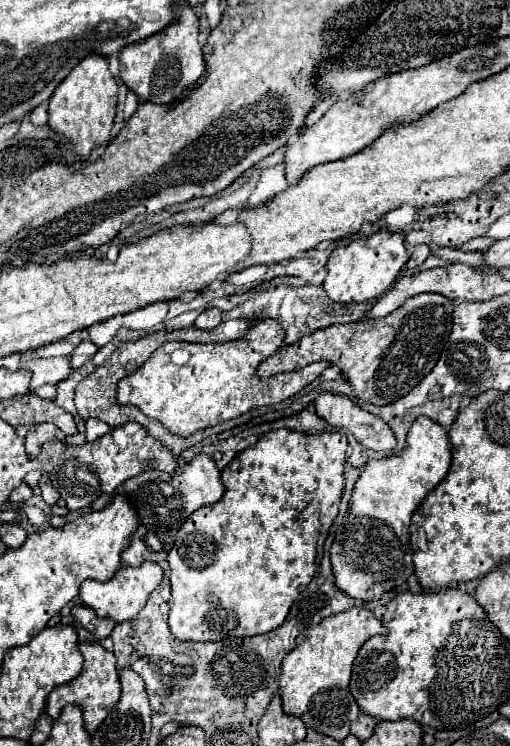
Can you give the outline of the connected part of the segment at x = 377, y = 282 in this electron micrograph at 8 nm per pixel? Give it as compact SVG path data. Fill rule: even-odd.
M378 230L368 238L360 238L348 246L334 248L326 264L328 278L322 286L334 302L366 302L370 298L382 296L394 284L408 258L410 256L404 246L404 234Z

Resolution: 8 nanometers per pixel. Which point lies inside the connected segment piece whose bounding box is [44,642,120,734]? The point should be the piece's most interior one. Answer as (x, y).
(97, 690)

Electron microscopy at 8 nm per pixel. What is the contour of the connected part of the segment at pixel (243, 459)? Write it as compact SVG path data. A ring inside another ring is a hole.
M284 428L284 430L272 430L272 432L264 434L256 444L252 444L250 448L236 454L236 458L222 470L222 482L226 486L224 496L212 506L198 508L184 522L184 526L178 530L174 548L168 552L170 588L172 588L172 598L168 602L170 604L168 624L170 624L172 634L178 640L214 642L214 640L224 640L224 638L256 636L256 634L264 634L264 632L270 632L270 630L278 628L286 620L292 604L296 602L300 592L310 584L310 580L314 578L314 574L318 570L318 566L316 566L318 544L324 544L324 540L328 536L328 528L332 526L332 522L338 514L338 506L340 506L340 498L342 498L342 490L344 490L342 474L344 474L344 464L346 464L346 452L348 452L348 438L346 438L344 432L302 434L302 432L290 432L290 430Z

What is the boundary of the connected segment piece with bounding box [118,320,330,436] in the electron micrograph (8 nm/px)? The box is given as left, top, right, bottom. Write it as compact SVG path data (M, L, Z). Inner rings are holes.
M258 320L248 328L248 332L240 340L224 342L224 344L190 344L190 342L166 342L130 376L118 382L118 404L130 404L140 408L146 416L160 420L172 434L190 436L198 430L214 426L224 420L238 418L240 414L258 408L282 402L302 392L310 382L314 382L324 370L330 368L327 361L318 361L294 372L282 372L270 378L260 378L256 368L262 360L266 360L272 352L284 346L284 328L276 324L276 320Z

